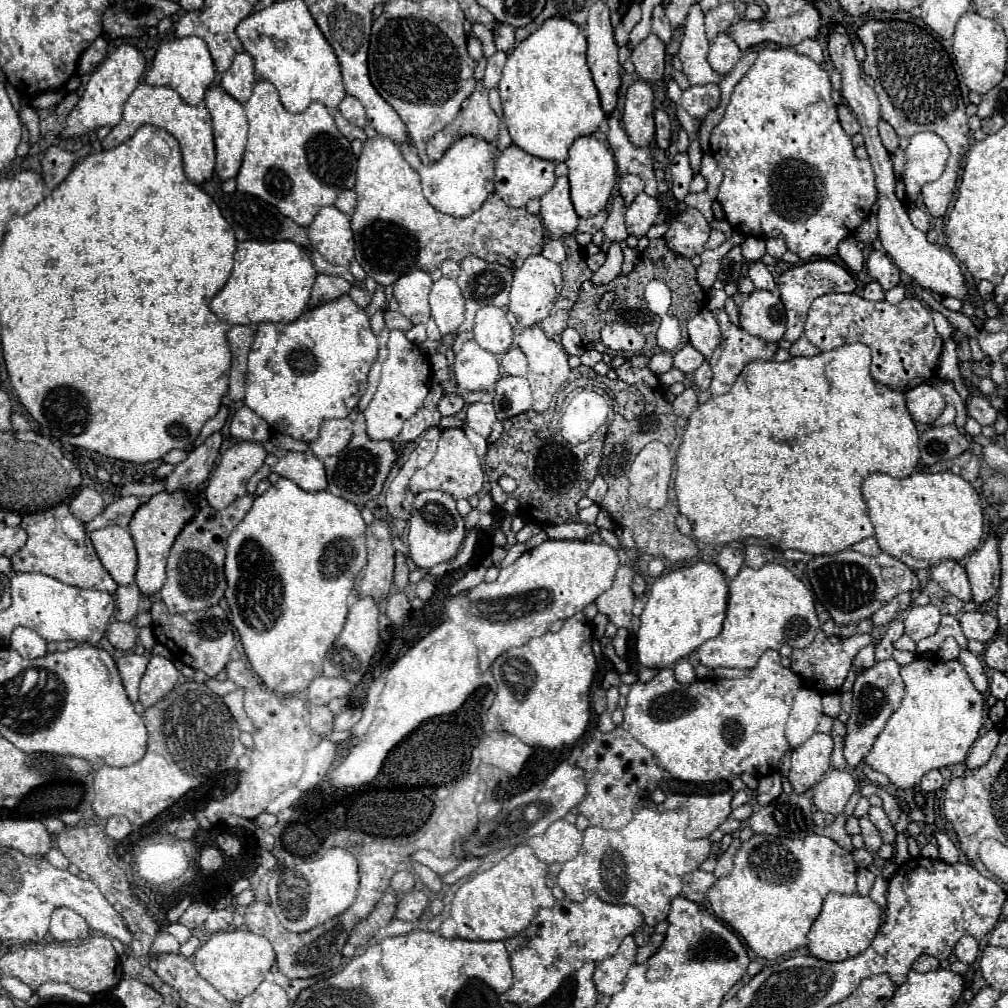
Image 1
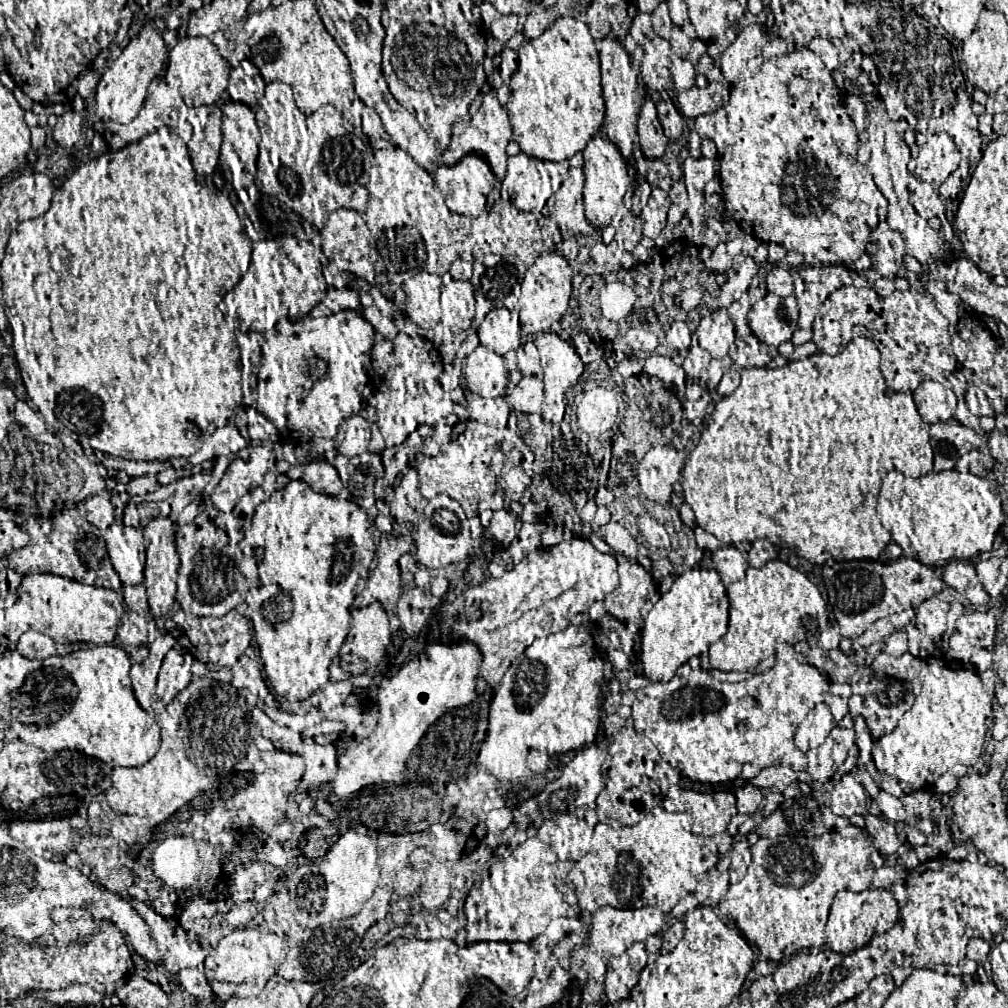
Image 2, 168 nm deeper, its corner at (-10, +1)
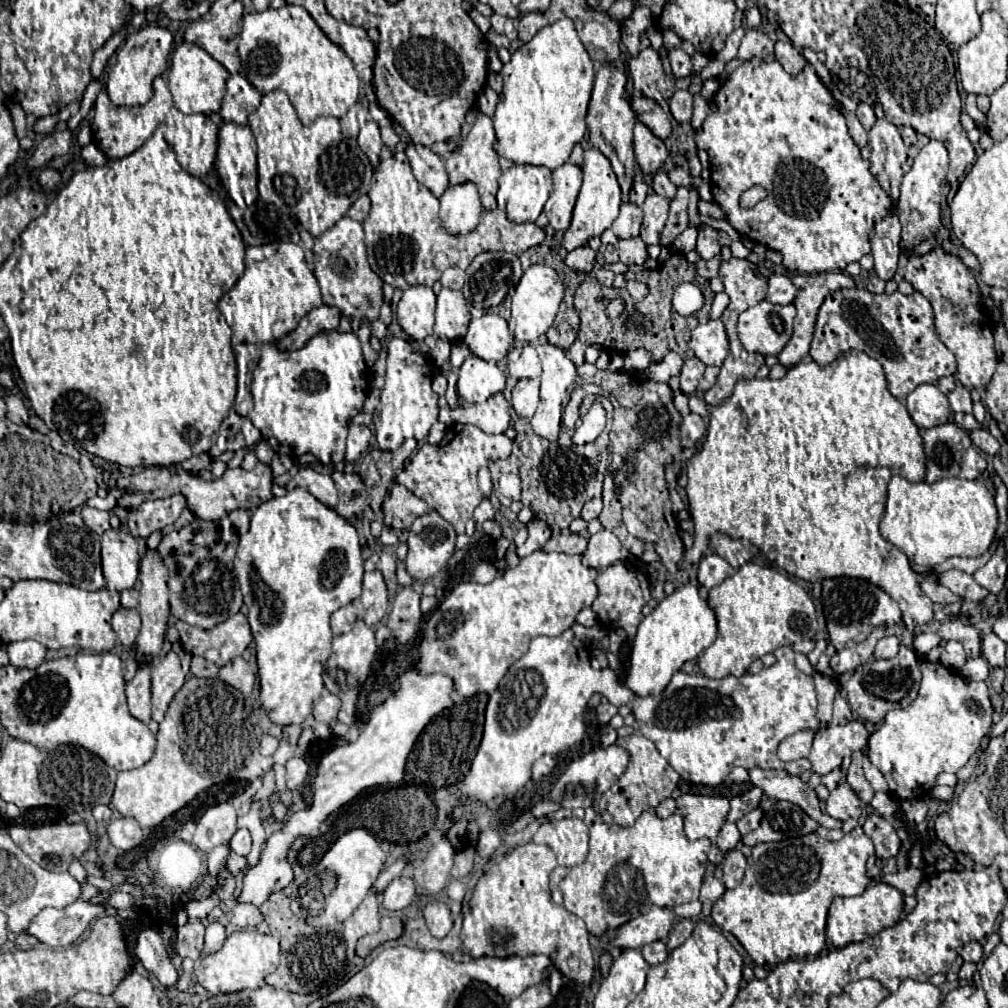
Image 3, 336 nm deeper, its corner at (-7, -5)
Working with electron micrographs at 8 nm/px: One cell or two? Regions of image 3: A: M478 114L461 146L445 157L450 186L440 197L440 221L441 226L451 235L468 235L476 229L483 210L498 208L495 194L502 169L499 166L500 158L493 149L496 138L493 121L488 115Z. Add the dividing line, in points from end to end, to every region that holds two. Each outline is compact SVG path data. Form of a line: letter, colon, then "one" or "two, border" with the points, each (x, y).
A: two, border (450, 184), (472, 182), (476, 187), (480, 203), (484, 209)

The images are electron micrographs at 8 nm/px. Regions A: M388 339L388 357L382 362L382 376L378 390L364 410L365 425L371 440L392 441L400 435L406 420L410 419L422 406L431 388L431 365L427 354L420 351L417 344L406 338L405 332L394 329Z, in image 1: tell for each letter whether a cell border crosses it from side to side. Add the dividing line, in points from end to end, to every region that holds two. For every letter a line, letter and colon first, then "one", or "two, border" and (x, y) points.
A: one

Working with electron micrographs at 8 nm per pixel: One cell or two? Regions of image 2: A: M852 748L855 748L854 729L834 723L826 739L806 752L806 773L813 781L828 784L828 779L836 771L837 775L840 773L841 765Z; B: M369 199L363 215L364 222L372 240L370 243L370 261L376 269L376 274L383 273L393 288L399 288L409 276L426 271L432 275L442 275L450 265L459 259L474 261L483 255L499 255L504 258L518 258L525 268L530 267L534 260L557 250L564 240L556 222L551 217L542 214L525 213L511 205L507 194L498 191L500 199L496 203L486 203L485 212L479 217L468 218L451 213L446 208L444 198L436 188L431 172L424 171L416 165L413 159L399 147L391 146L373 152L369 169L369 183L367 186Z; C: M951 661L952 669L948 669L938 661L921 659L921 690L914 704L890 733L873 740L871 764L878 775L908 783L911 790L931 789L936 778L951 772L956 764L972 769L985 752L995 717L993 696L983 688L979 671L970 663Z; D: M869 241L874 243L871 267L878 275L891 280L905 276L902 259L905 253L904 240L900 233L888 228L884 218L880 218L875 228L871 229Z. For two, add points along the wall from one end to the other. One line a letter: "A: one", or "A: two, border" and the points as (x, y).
A: one
B: one
C: one
D: one

